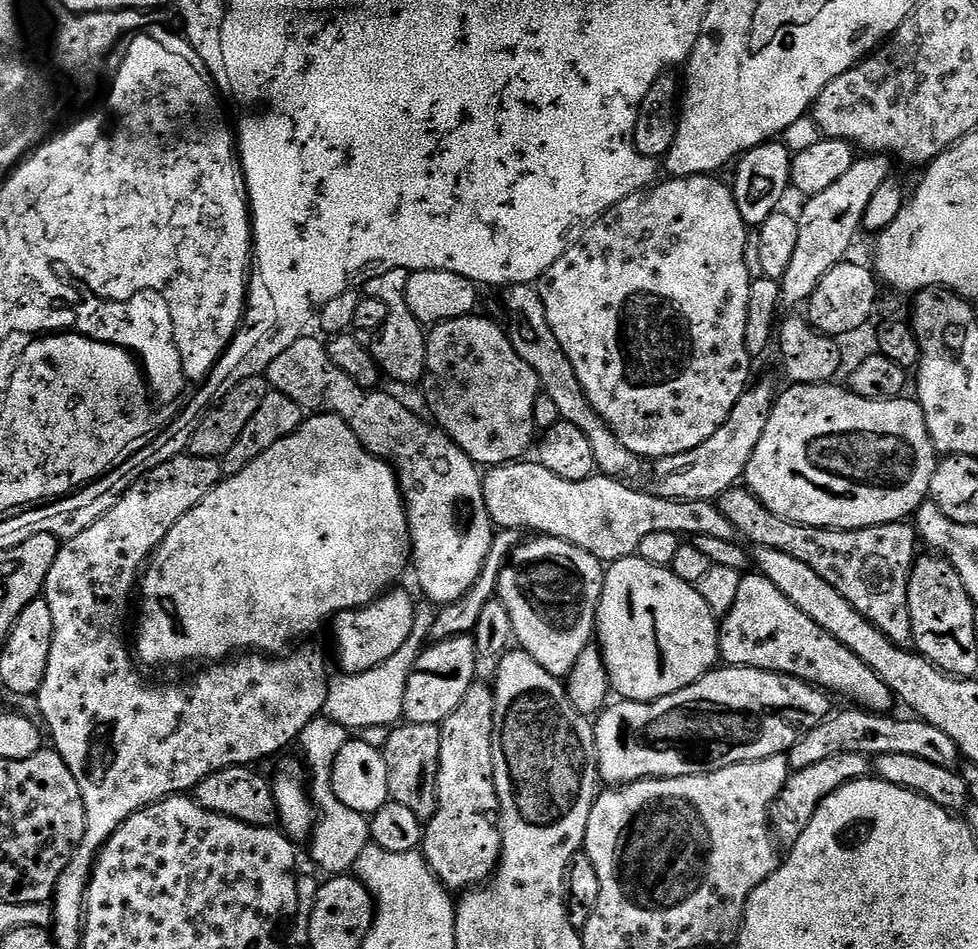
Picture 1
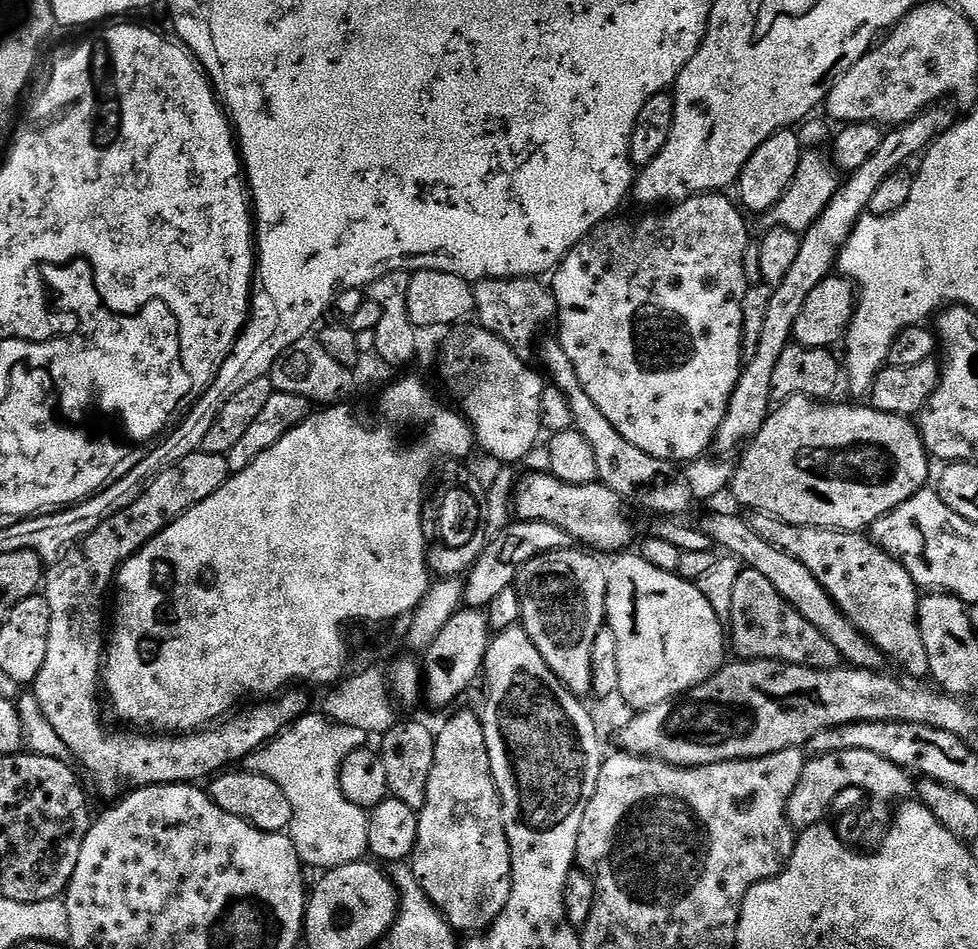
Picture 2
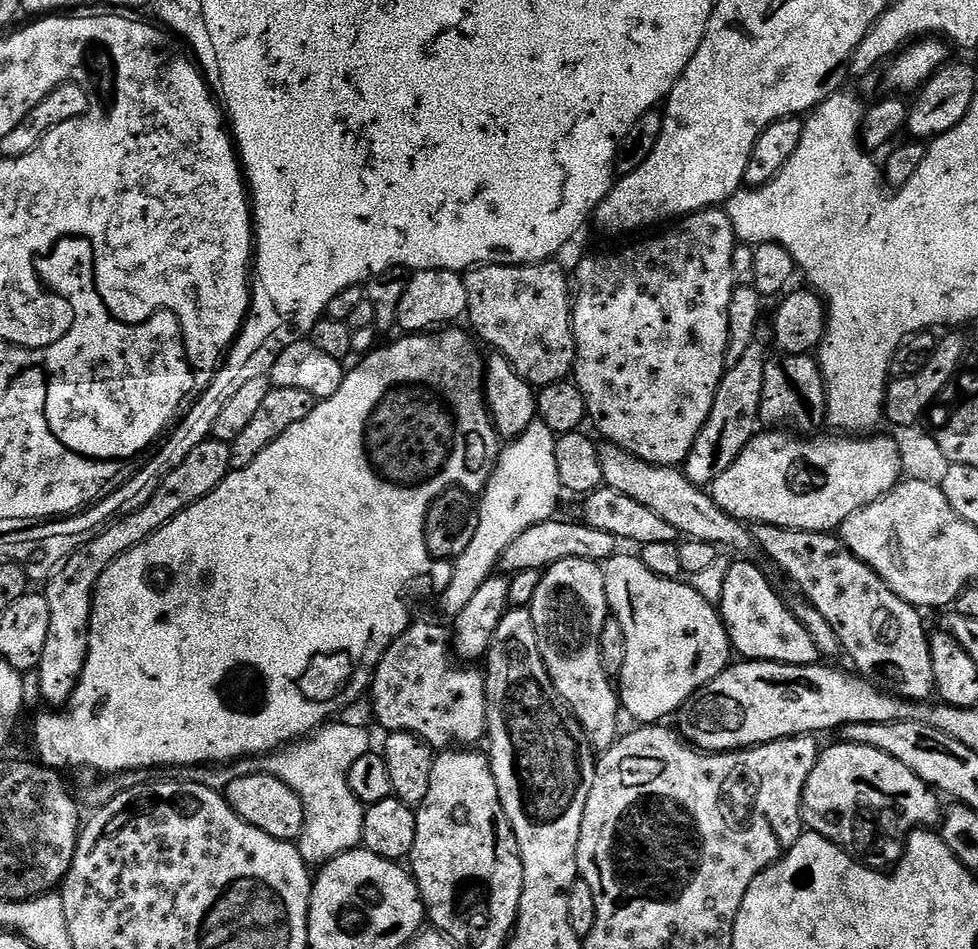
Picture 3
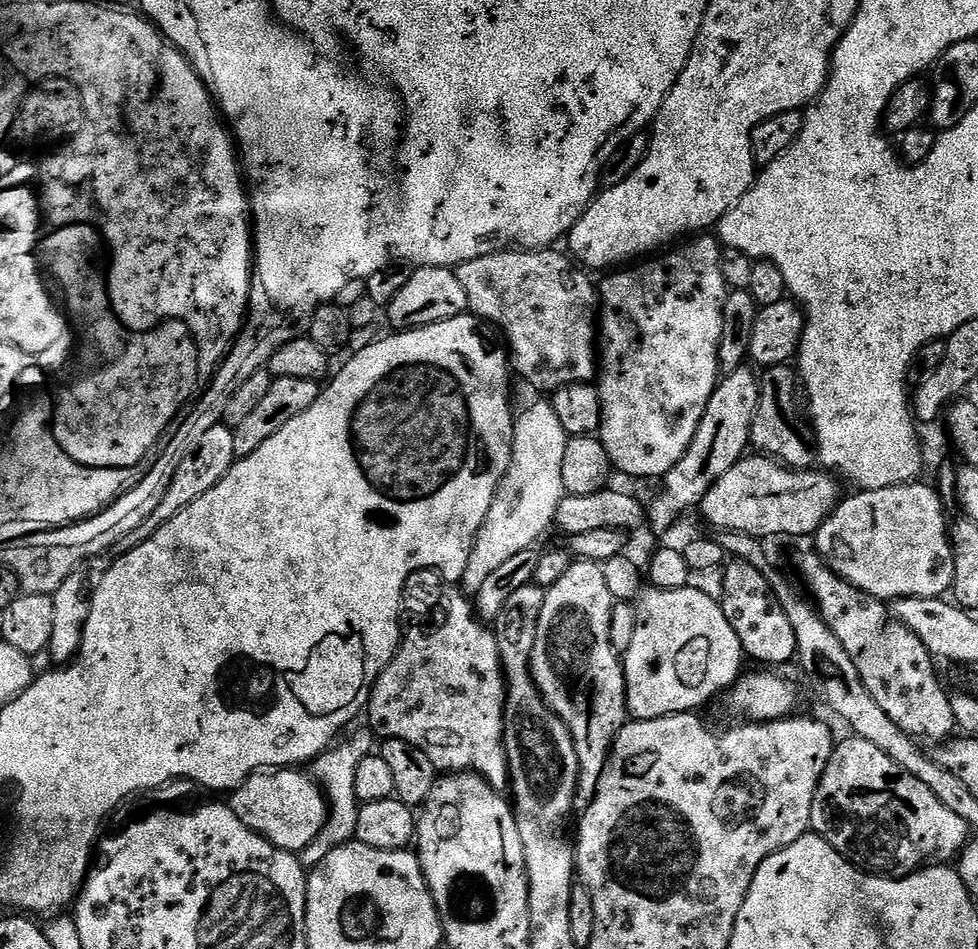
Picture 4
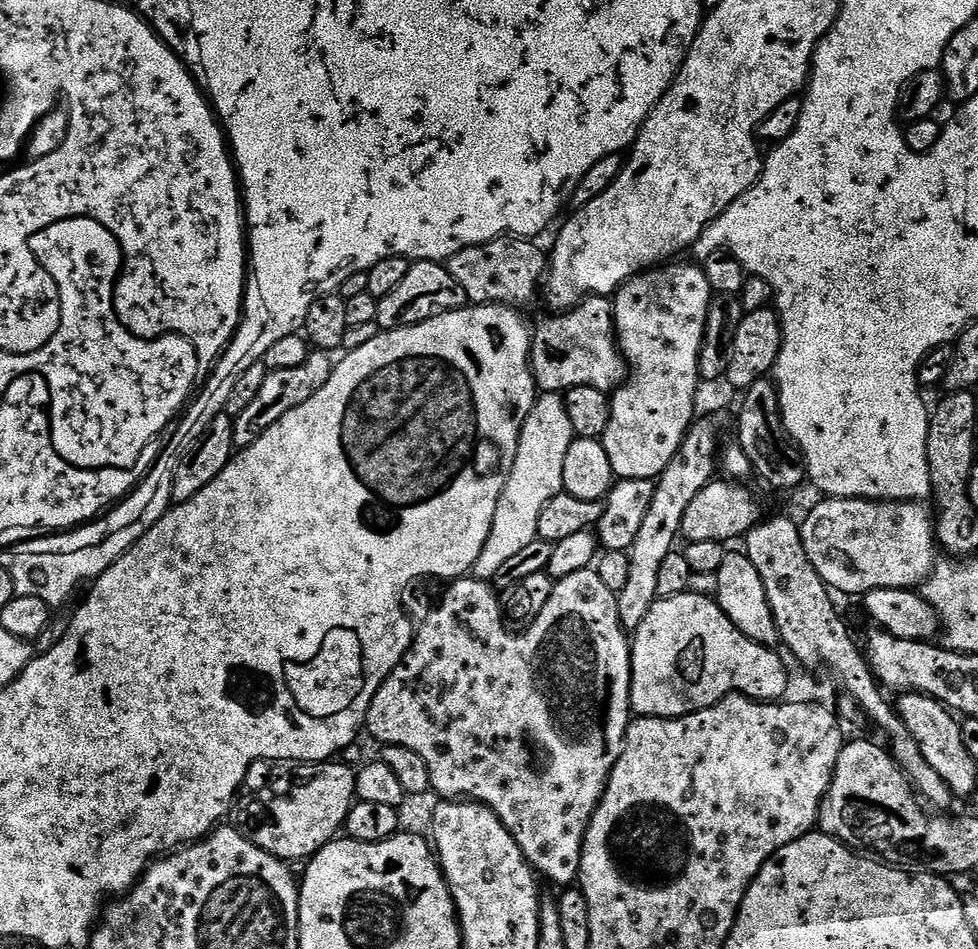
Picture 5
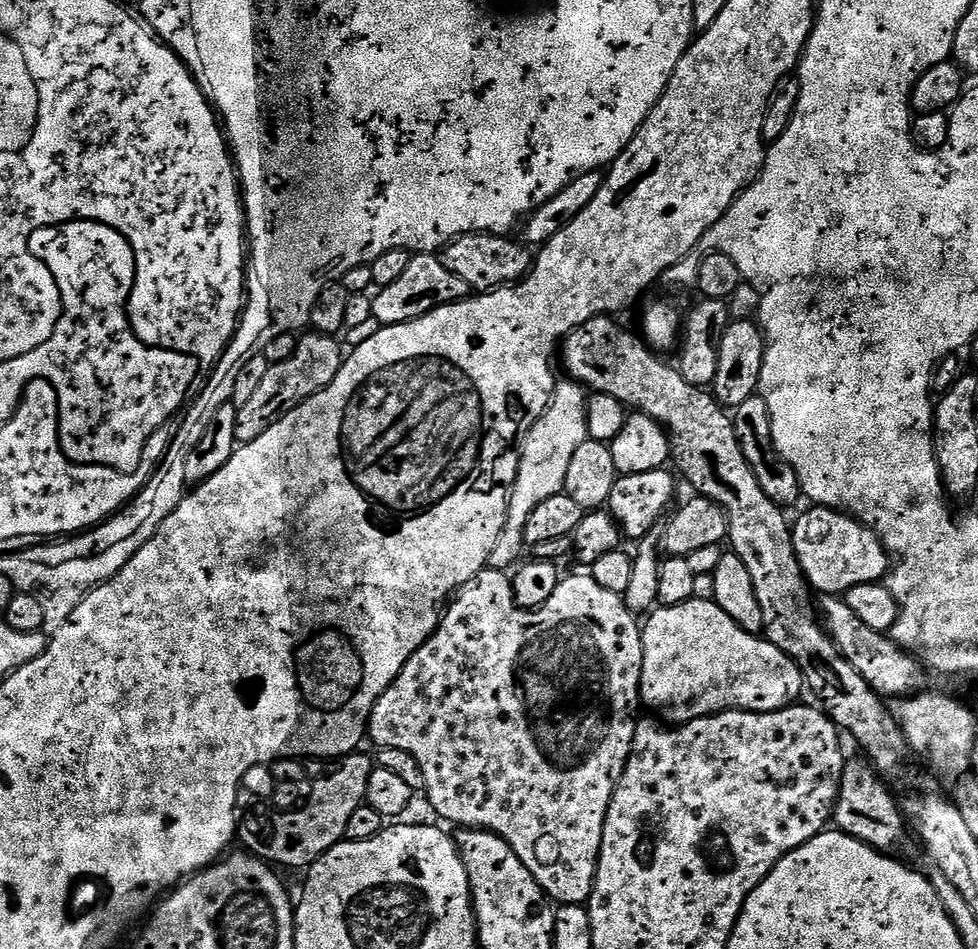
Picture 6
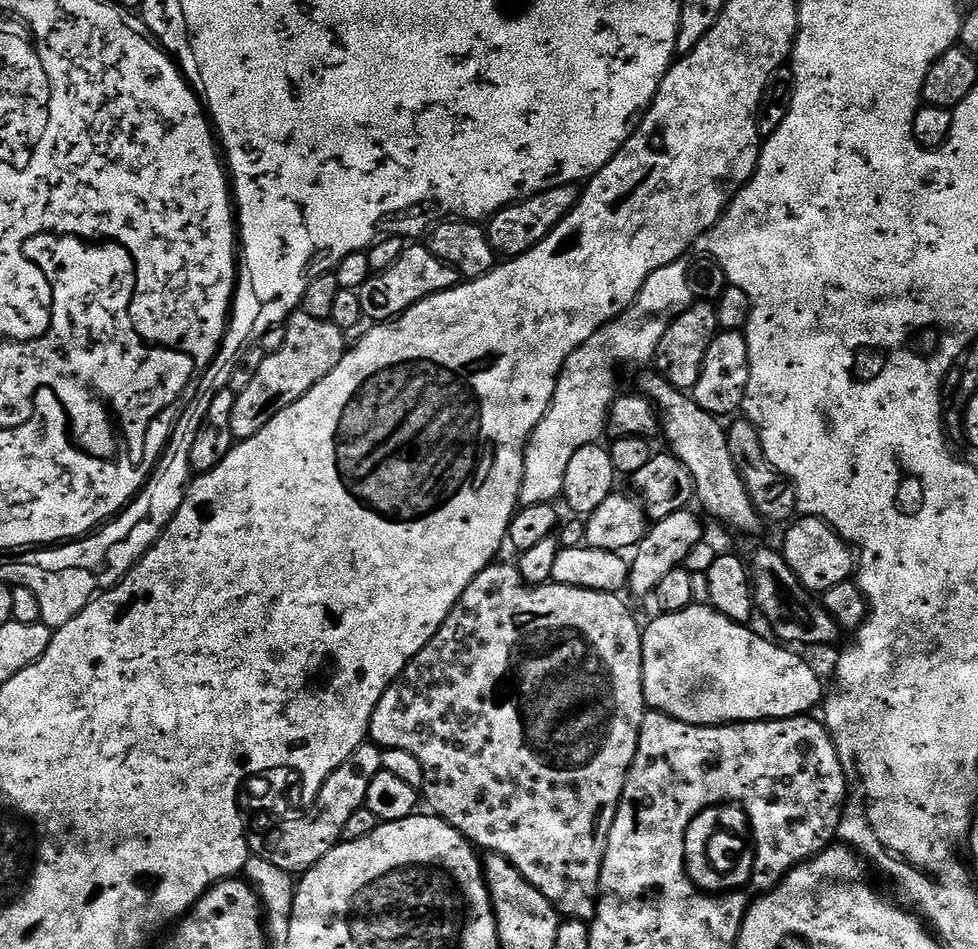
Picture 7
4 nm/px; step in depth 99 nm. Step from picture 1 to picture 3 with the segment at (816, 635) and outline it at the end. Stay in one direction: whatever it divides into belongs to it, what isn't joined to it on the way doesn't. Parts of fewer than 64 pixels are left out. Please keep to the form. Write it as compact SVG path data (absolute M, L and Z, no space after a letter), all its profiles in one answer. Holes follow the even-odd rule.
M740 558L732 563L730 570L726 570L726 583L722 589L722 602L718 606L724 629L728 631L728 643L733 649L741 652L744 660L769 660L779 664L793 664L806 666L817 663L821 659L818 646L802 622L794 618L791 607L776 593L774 585L768 581L768 576L756 564L751 564L748 558Z

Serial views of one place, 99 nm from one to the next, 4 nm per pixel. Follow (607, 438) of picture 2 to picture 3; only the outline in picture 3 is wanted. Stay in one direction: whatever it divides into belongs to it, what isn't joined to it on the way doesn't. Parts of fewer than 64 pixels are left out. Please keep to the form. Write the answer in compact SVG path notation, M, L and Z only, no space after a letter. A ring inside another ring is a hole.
M607 442L601 443L599 450L603 487L618 490L618 494L626 494L626 498L634 498L634 502L649 507L687 539L710 542L722 548L726 546L740 552L736 554L748 554L748 551L755 549L751 529L726 514L705 489L690 483L679 467L646 463L618 445Z

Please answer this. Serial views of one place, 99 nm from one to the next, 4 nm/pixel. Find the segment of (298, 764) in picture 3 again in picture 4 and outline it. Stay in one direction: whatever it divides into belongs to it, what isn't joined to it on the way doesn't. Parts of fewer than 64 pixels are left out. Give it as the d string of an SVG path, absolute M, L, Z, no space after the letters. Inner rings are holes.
M362 728L362 730L354 733L348 742L339 744L337 743L333 748L316 757L312 764L312 767L314 767L314 770L312 769L313 777L323 788L325 799L329 803L329 816L323 830L319 832L318 838L298 854L300 864L306 870L316 868L322 862L322 859L326 858L330 850L340 848L355 839L357 810L360 805L357 792L354 790L355 775L359 763L373 753L376 738L371 729Z

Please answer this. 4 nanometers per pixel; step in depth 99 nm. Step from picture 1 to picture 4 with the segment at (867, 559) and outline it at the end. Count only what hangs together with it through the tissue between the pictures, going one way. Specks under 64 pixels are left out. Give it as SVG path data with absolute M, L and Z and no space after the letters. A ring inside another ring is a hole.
M809 550L802 553L796 560L796 568L800 571L805 586L808 587L807 595L814 601L816 611L820 613L826 626L830 626L834 638L842 642L846 654L850 654L850 662L858 666L858 674L866 690L870 690L874 702L878 702L878 706L886 710L886 714L904 733L917 741L943 742L949 739L957 731L950 692L940 685L940 680L936 677L937 661L928 653L926 646L922 646L918 634L914 634L909 628L902 626L902 622L895 620L885 601L866 594L861 588L855 588L850 581L844 580L839 572L835 572L821 558L819 552Z

